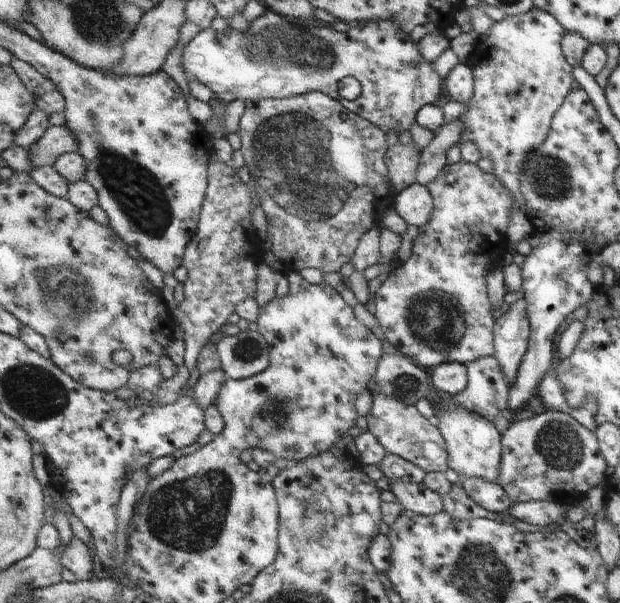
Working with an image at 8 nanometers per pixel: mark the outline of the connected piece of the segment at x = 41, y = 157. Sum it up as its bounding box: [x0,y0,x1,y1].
[31,126,79,168]

